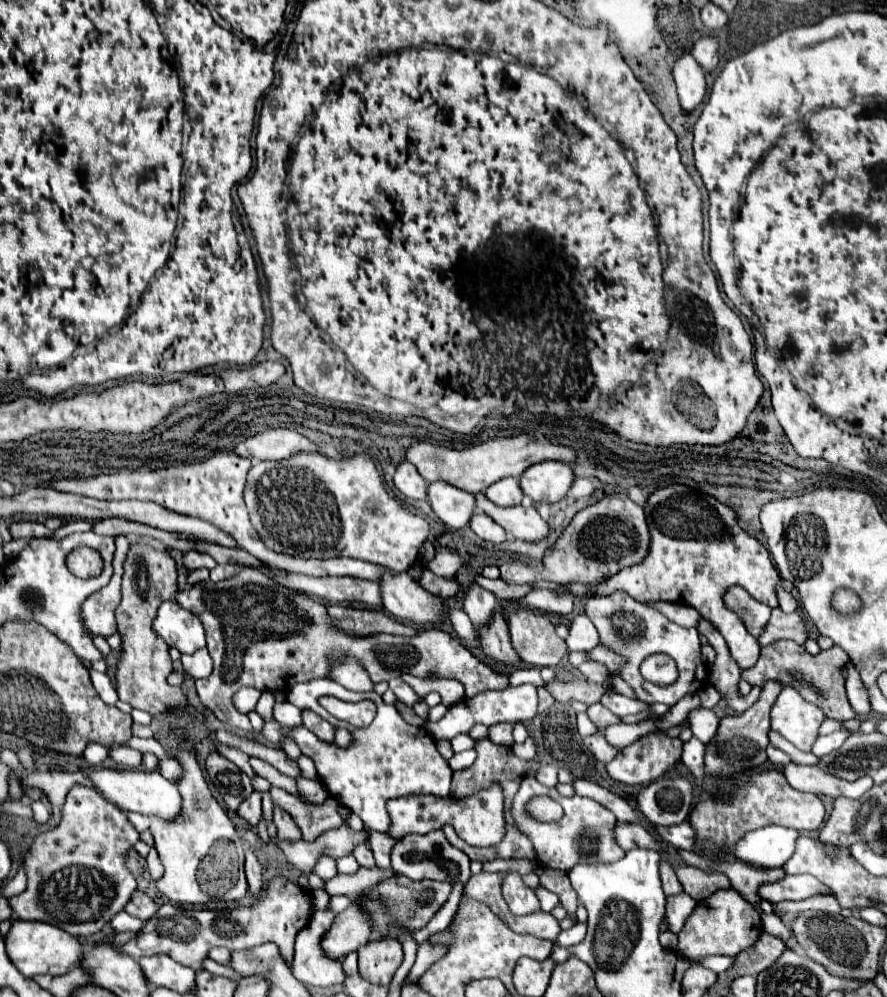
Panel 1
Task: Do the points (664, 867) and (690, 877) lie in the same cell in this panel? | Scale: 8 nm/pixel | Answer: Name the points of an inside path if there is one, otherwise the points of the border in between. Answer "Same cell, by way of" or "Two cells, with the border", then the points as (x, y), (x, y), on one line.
Two cells, with the border (673, 862), (672, 867), (675, 869), (675, 872), (677, 873), (677, 878), (679, 879), (679, 882), (682, 884), (683, 891)

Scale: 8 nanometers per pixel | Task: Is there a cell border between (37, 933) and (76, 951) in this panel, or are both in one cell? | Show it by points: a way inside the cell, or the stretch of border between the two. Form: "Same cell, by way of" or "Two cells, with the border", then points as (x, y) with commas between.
Same cell, by way of (57, 944)

